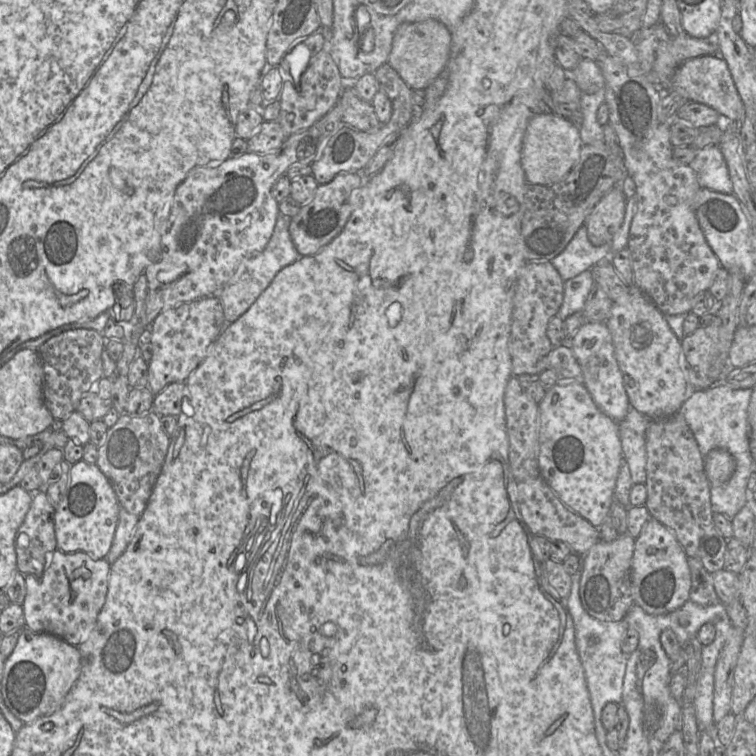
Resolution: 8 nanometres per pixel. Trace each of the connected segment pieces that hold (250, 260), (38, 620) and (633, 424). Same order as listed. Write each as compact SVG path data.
M279 213L274 231L265 248L245 258L233 276L217 293L222 303L226 323L229 324L240 318L270 285L276 274L299 258L300 255L289 233L289 220L290 218Z
M58 548L50 555L48 565L40 575L24 575L26 581L26 596L22 604L25 616L25 628L34 632L46 632L58 636L73 645L79 645L83 642L96 625L98 615L106 602L108 593L109 577L111 564L105 559L95 559L86 552L65 553Z
M631 407L619 423L622 454L628 464L633 484L646 481L645 432L652 419Z

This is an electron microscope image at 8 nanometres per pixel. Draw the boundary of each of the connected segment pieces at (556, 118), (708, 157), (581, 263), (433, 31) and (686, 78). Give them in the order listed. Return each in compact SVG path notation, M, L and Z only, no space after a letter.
M556 113L531 117L523 138L521 163L528 183L550 185L562 180L577 163L583 146L580 128Z
M708 145L698 150L688 165L695 172L701 188L733 194L728 167L718 145Z
M583 224L565 249L550 261L565 281L608 259L611 252L610 243L593 245L588 239L587 229Z
M436 19L405 22L395 31L388 63L413 90L426 89L443 71L448 69L451 46L451 31L442 22Z
M719 54L699 56L682 62L676 68L668 90L663 89L665 91L675 91L688 102L698 102L713 108L722 116L722 120L743 120L745 116L744 103L727 63Z

